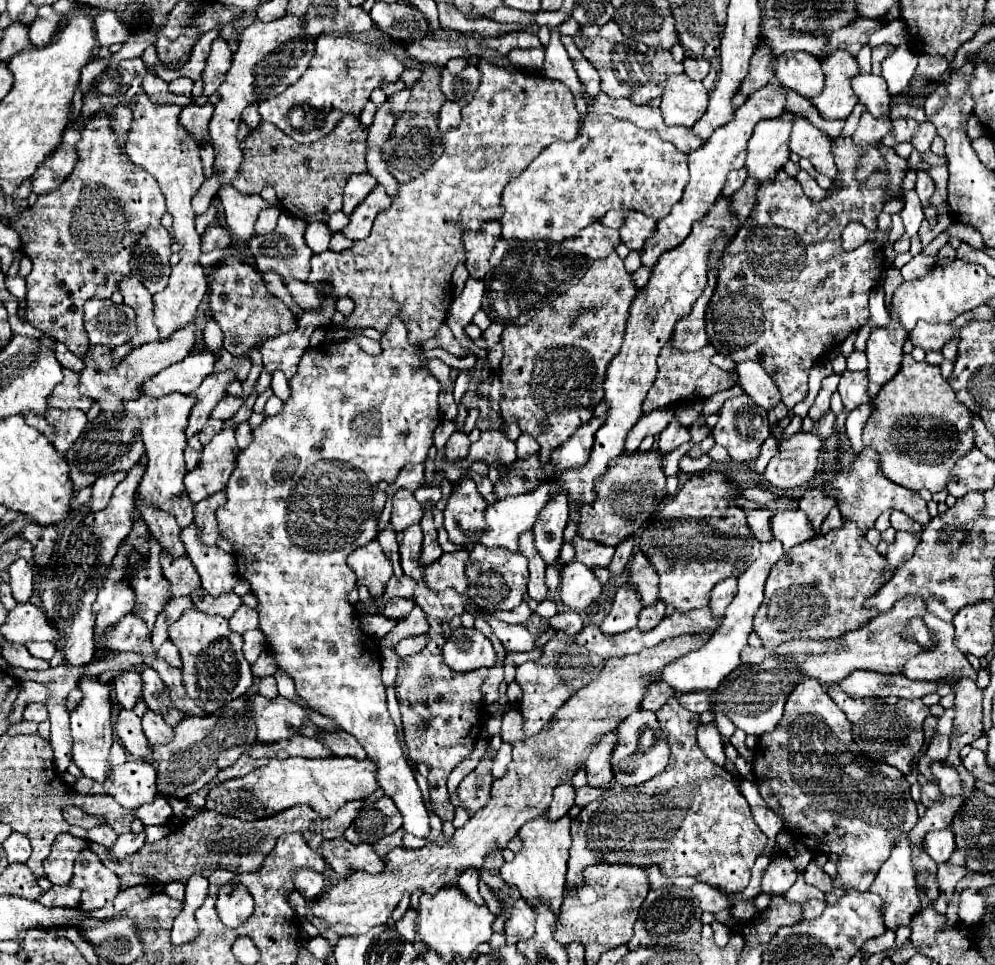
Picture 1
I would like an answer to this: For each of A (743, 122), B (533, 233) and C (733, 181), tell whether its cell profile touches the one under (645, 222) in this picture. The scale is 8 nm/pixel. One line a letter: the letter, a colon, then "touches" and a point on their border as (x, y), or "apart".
A: touches (651, 235)
B: touches (642, 213)
C: apart

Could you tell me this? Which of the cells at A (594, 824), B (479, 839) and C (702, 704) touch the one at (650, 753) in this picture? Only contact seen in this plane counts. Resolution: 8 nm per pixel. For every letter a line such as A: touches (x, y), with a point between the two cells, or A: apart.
A: touches (664, 768)
B: touches (626, 717)
C: apart

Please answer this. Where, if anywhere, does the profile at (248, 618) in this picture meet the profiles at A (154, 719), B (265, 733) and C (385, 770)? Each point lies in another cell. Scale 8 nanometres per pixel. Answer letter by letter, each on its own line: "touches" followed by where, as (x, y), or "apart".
A: apart
B: apart
C: touches (258, 617)

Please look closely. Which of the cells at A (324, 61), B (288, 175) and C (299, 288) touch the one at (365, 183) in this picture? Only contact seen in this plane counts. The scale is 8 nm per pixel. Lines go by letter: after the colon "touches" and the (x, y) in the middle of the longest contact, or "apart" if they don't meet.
A: apart
B: touches (346, 184)
C: apart

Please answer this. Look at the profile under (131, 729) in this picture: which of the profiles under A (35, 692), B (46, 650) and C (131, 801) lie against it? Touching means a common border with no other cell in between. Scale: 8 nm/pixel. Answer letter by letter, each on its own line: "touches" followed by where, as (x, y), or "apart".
A: apart
B: apart
C: touches (142, 759)

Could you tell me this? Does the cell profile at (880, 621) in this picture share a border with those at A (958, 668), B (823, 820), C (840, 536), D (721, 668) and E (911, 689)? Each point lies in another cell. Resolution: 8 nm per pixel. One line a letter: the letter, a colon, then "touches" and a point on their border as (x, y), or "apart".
A: touches (910, 658)
B: touches (816, 680)
C: touches (797, 639)
D: touches (740, 654)
E: touches (865, 670)

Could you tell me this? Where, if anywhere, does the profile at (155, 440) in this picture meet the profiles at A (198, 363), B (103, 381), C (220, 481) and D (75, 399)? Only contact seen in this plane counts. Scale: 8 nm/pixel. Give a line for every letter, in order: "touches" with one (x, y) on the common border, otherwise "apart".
A: touches (164, 395)
B: touches (128, 399)
C: touches (186, 489)
D: apart

